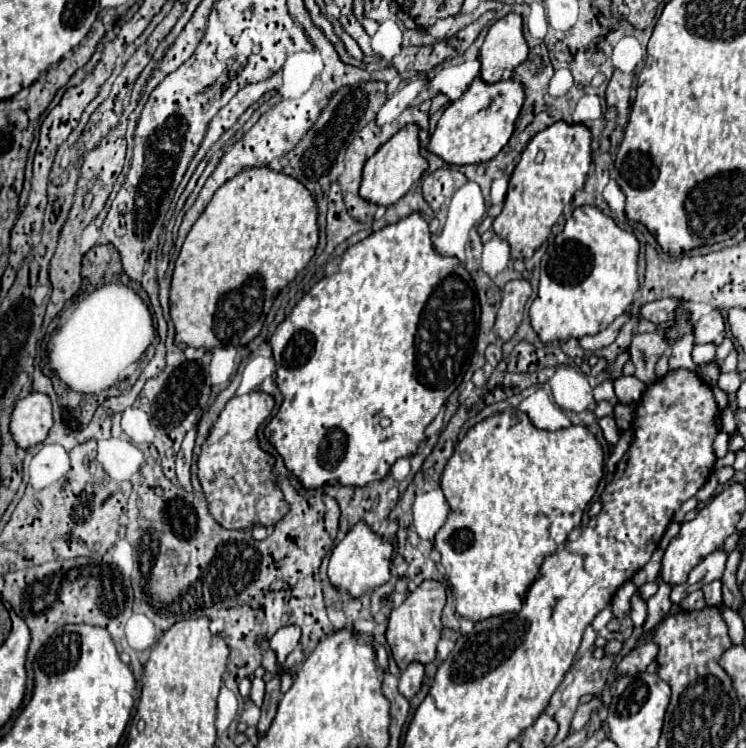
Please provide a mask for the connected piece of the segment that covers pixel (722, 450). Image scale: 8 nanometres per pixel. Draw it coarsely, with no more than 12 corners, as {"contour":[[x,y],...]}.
{"contour":[[720,431],[714,441],[714,453],[722,459],[728,453],[730,435]]}

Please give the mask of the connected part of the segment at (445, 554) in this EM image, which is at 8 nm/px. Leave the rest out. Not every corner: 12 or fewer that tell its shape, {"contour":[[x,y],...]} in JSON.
{"contour":[[586,427],[458,441],[434,547],[460,617],[522,607],[602,479]]}

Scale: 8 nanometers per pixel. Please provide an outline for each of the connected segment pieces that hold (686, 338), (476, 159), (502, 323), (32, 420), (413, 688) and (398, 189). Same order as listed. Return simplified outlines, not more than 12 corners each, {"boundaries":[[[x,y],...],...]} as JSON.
{"boundaries":[[[682,335],[672,343],[670,369],[696,371],[690,357],[694,337]],[[480,77],[442,113],[428,151],[450,165],[494,159],[524,87]],[[526,279],[506,283],[494,325],[500,341],[510,341],[532,295]],[[32,391],[10,421],[18,447],[28,449],[52,429],[50,397]],[[424,665],[402,671],[398,689],[406,699],[420,691]],[[414,123],[364,165],[360,197],[392,205],[428,169]]]}

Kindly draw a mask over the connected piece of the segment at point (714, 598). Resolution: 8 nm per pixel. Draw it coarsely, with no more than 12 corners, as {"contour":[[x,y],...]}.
{"contour":[[722,581],[702,587],[706,605],[722,603]]}

